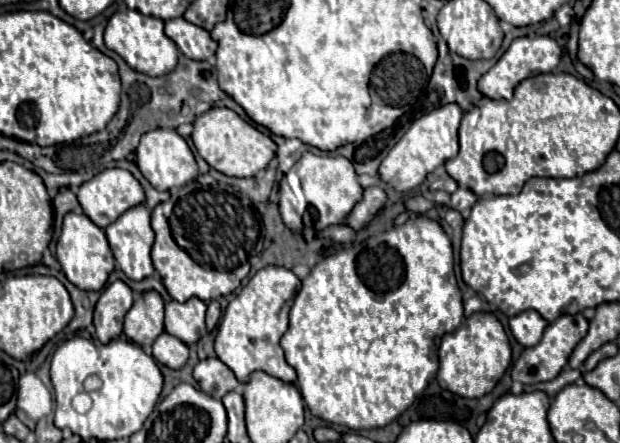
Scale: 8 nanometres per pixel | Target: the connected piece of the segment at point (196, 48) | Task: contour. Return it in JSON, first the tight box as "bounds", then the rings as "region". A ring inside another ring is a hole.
{"bounds":[165,18,217,60],"region":[[[185,18],[167,20],[165,34],[191,60],[207,60],[217,50],[217,42],[209,36],[209,32],[205,28],[199,28],[197,24],[191,24]]]}

